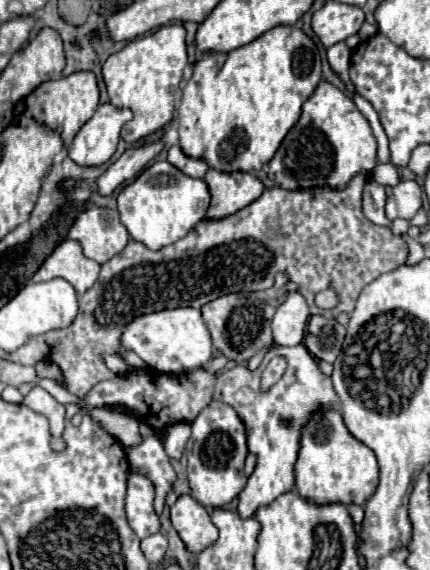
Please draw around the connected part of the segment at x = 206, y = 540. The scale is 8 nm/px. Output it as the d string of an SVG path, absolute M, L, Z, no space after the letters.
M180 496L170 508L172 526L192 552L202 552L218 538L218 528L212 524L208 510L192 496Z

